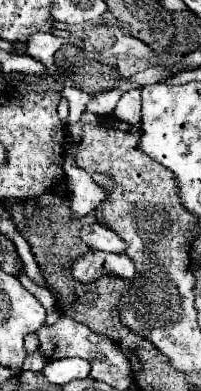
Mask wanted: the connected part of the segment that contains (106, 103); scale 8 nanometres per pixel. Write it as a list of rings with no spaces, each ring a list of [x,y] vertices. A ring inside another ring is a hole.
[[[125,80],[113,90],[113,92],[101,92],[95,98],[91,98],[91,102],[87,104],[85,112],[87,114],[97,114],[97,116],[109,116],[109,112],[113,112],[115,108],[115,100],[119,100],[119,96],[131,88],[137,88],[133,84],[127,84]]]

